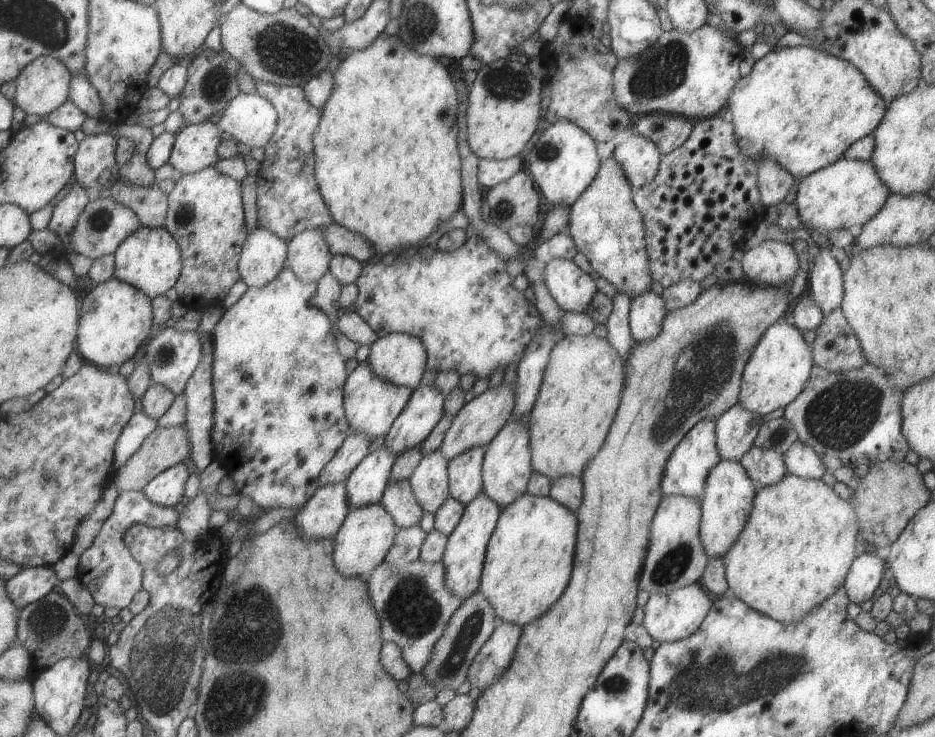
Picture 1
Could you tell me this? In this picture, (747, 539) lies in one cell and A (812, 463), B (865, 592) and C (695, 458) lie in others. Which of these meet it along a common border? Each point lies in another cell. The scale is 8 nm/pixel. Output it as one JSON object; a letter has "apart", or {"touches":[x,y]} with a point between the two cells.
{"A":{"touches":[802,477]},"B":{"touches":[847,570]},"C":"apart"}

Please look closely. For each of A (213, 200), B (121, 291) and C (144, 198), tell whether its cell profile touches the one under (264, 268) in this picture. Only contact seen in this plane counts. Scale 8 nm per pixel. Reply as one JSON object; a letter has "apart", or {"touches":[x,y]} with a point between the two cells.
{"A":{"touches":[238,257]},"B":"apart","C":"apart"}

